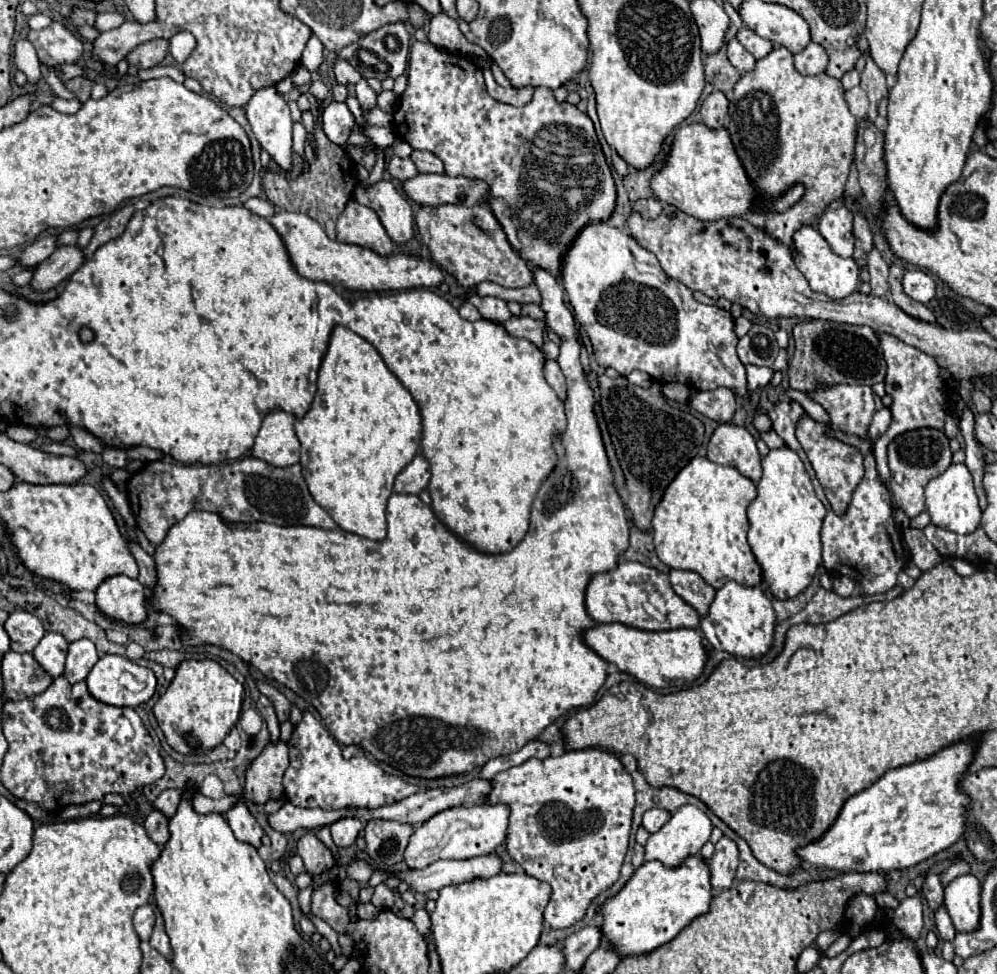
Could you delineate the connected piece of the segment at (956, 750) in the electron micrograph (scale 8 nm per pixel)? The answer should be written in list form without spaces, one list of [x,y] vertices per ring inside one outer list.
[[[969,739],[949,745],[925,761],[889,769],[871,787],[849,797],[835,823],[817,841],[797,847],[799,859],[837,873],[869,873],[907,869],[951,847],[963,833],[963,813],[969,801],[957,791],[957,783],[973,753],[975,745]]]

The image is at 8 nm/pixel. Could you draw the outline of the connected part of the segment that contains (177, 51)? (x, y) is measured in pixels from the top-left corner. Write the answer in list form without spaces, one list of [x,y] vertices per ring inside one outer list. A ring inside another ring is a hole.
[[[181,31],[181,33],[173,35],[169,39],[169,43],[171,43],[169,51],[171,51],[171,55],[175,57],[177,63],[183,63],[189,57],[189,53],[195,49],[195,37],[187,31]]]

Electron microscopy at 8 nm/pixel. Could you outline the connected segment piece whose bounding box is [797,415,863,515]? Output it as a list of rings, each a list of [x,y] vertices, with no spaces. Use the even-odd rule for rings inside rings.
[[[805,415],[797,425],[797,439],[799,439],[803,451],[807,453],[807,459],[811,461],[819,483],[825,489],[829,505],[833,507],[836,514],[842,515],[849,507],[849,499],[853,497],[857,483],[861,483],[861,479],[863,479],[863,457],[857,449],[853,449],[837,439],[829,439],[825,435],[825,431],[827,431],[827,425],[821,425]]]

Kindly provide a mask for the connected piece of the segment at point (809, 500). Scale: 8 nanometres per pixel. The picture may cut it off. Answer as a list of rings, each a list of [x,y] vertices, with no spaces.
[[[771,449],[761,465],[763,477],[757,485],[757,497],[747,509],[749,545],[763,569],[763,581],[769,585],[771,593],[779,599],[789,599],[811,583],[821,563],[819,533],[827,511],[815,497],[811,479],[793,449]]]

